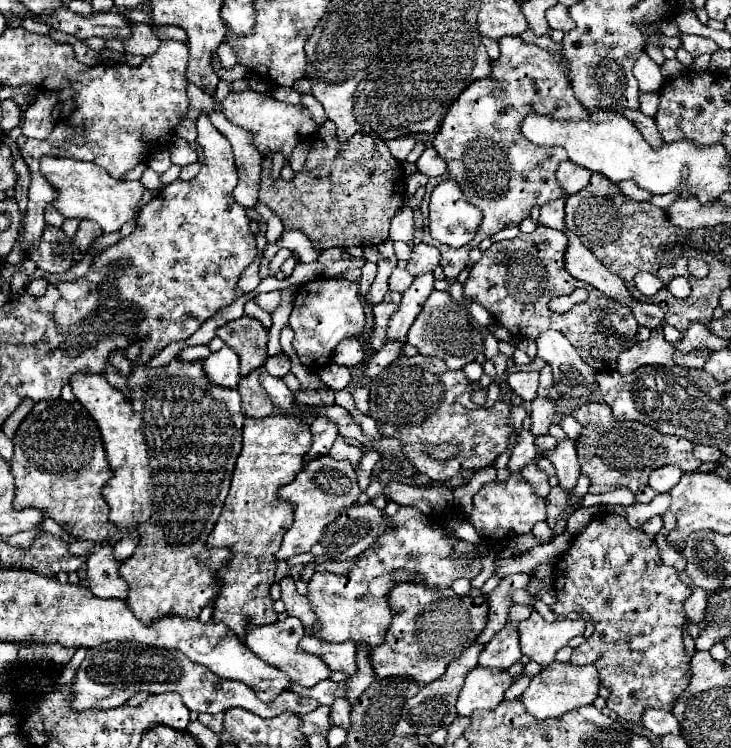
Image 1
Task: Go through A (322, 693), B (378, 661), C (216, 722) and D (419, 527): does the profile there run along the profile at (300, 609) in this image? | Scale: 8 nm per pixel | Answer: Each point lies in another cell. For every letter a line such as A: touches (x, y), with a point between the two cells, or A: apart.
A: apart
B: apart
C: apart
D: touches (313, 610)

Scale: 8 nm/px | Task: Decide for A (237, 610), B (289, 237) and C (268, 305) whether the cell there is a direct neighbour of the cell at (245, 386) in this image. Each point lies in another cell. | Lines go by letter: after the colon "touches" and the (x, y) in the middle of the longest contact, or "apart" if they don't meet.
A: touches (262, 417)
B: apart
C: apart

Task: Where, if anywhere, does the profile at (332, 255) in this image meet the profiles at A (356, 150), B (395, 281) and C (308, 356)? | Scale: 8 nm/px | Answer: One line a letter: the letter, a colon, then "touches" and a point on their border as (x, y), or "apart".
A: touches (332, 247)
B: apart
C: touches (330, 277)

